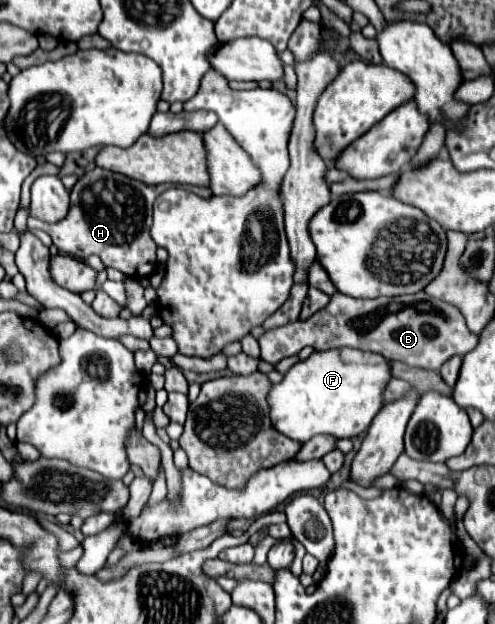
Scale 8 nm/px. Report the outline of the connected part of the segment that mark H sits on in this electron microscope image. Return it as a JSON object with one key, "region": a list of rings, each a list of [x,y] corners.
{"region":[[[96,167],[80,177],[70,191],[70,213],[64,221],[50,225],[30,217],[28,229],[46,231],[64,255],[74,259],[98,255],[106,267],[114,267],[128,277],[148,277],[156,267],[156,243],[150,237],[154,199],[154,187]]]}

